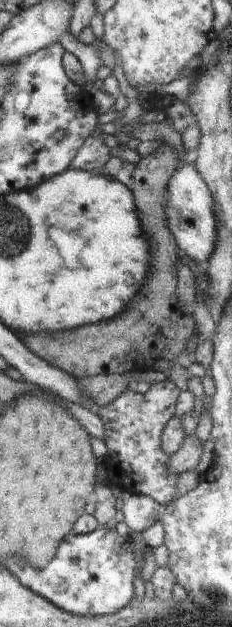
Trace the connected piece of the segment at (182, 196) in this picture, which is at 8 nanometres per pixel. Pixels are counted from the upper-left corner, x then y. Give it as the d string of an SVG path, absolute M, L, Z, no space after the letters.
M182 164L179 166L170 182L168 182L168 202L166 202L166 220L168 230L172 232L180 252L197 263L207 262L212 255L216 244L216 206L214 198L202 176L198 174L195 164Z

